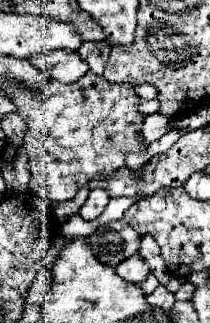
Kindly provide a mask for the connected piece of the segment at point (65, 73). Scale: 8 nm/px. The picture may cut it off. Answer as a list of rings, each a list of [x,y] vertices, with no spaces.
[[[72,50],[42,52],[38,56],[32,56],[30,62],[62,84],[78,82],[88,72],[88,64],[80,58],[78,52]]]

